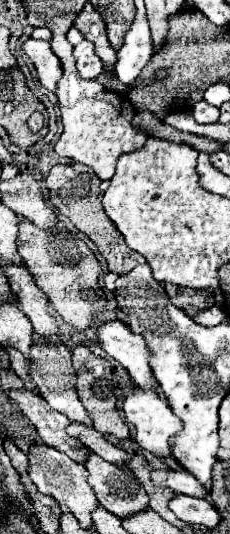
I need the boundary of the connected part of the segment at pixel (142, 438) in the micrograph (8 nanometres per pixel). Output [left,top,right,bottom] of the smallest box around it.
[122,388,182,470]

